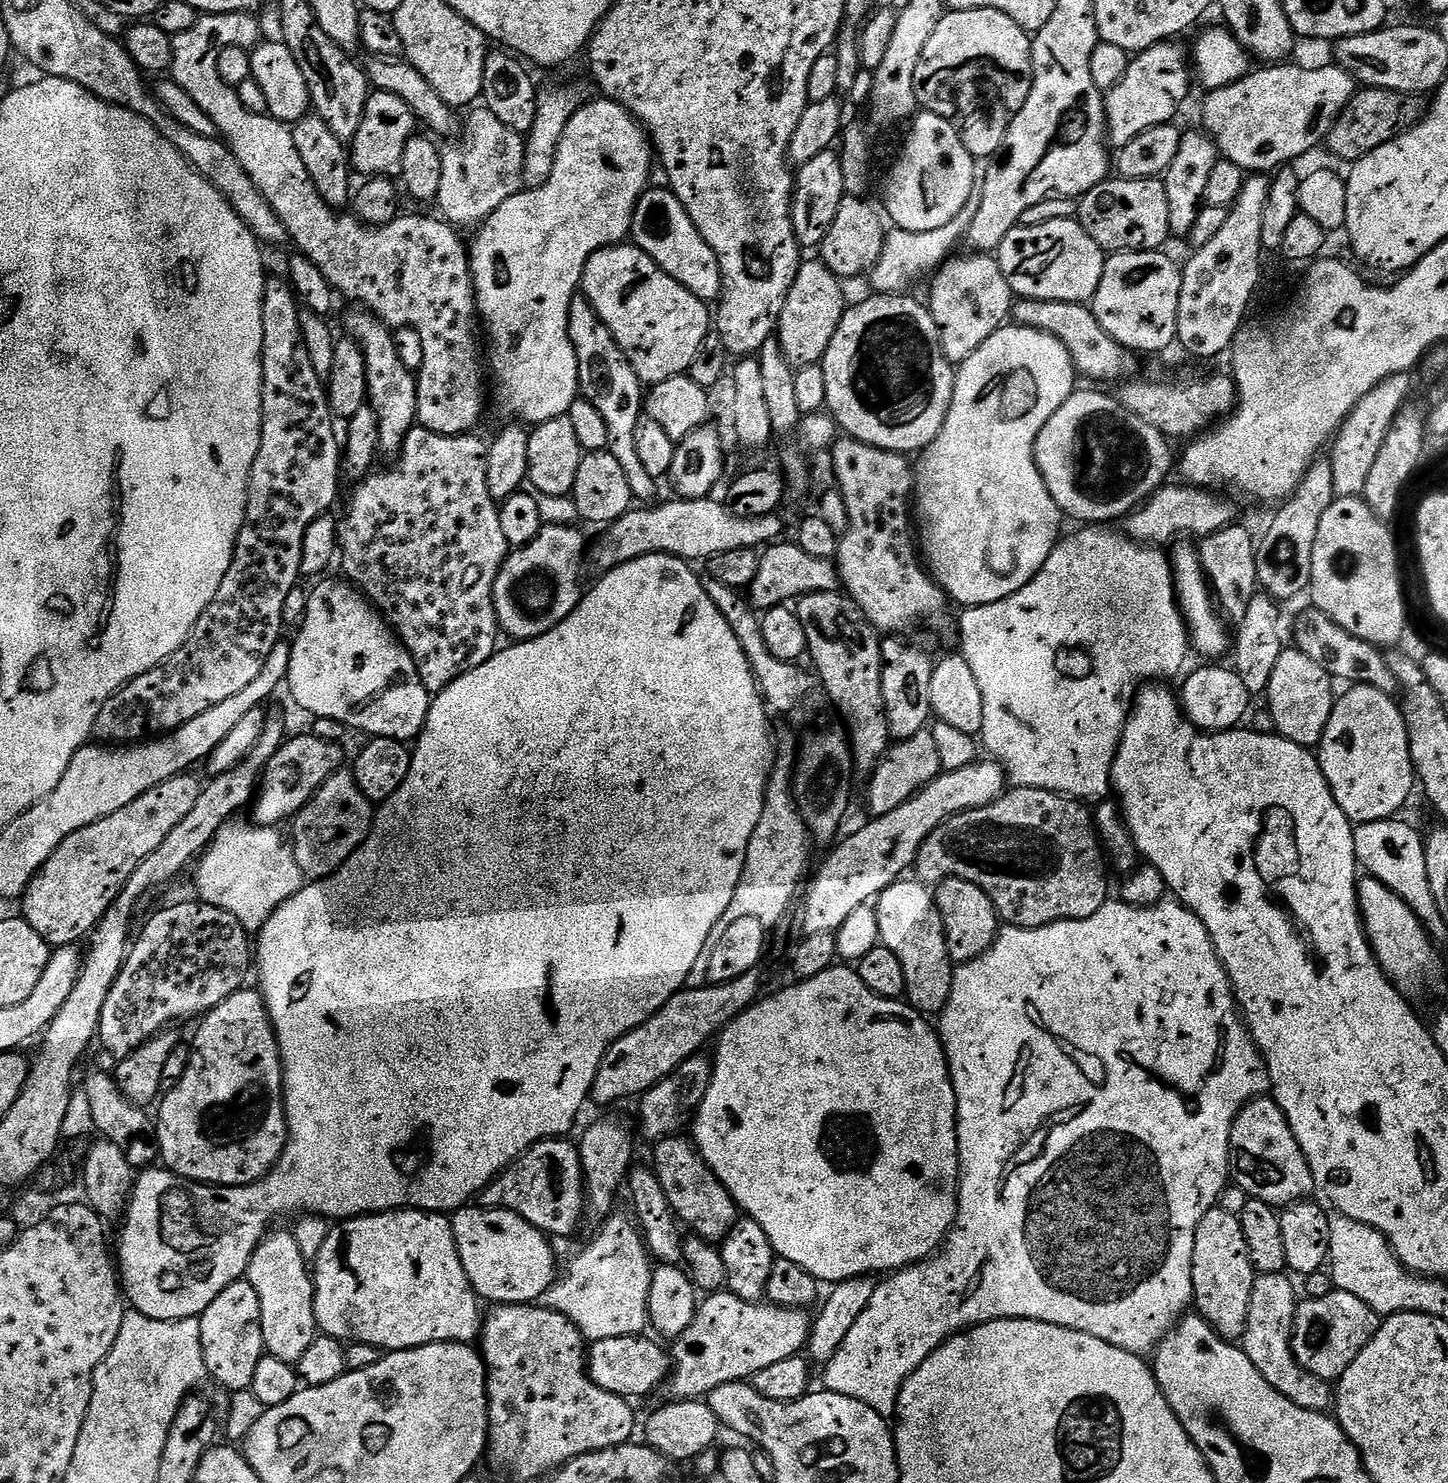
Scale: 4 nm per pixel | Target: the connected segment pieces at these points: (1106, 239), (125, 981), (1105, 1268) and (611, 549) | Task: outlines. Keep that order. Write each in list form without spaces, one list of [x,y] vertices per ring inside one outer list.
[[[1109,178],[1103,184],[1091,188],[1085,196],[1079,197],[1078,221],[1085,228],[1086,234],[1090,234],[1090,238],[1108,254],[1113,252],[1155,252],[1163,249],[1165,247],[1164,243],[1170,240],[1170,202],[1166,202],[1166,186],[1164,185],[1164,181],[1160,178],[1155,180],[1122,180],[1119,178]]]
[[[191,898],[185,904],[172,904],[169,908],[164,908],[161,912],[156,912],[144,924],[144,929],[135,937],[134,943],[129,947],[125,957],[124,964],[120,968],[118,978],[114,982],[114,986],[110,986],[110,994],[106,994],[106,1002],[102,1006],[102,1014],[100,1015],[100,1030],[98,1033],[98,1044],[101,1044],[110,1055],[115,1058],[123,1058],[131,1054],[134,1050],[138,1050],[138,1046],[142,1046],[151,1036],[156,1033],[165,1031],[166,1026],[172,1026],[176,1019],[181,1016],[184,1020],[195,1021],[197,1018],[203,1018],[208,1015],[212,1009],[219,1006],[226,998],[230,998],[230,994],[241,991],[245,987],[244,979],[247,978],[248,972],[250,976],[250,965],[254,960],[254,948],[250,943],[250,933],[246,931],[238,922],[238,918],[234,918],[234,914],[230,914],[226,910],[222,910],[218,906],[210,906],[201,902],[199,899]]]
[[[1165,898],[1152,908],[1135,908],[1129,904],[1109,902],[1098,910],[1098,914],[1090,914],[1090,918],[1081,920],[1059,920],[1041,928],[1014,928],[1004,926],[996,933],[996,940],[978,958],[959,965],[952,973],[950,998],[944,1003],[943,1012],[939,1013],[938,1035],[940,1043],[944,1046],[944,1053],[948,1059],[950,1078],[956,1095],[956,1137],[958,1138],[958,1154],[960,1155],[960,1193],[956,1195],[956,1223],[948,1231],[948,1238],[932,1253],[927,1260],[919,1260],[909,1268],[901,1268],[887,1278],[881,1279],[874,1290],[874,1298],[870,1298],[870,1306],[862,1310],[860,1317],[850,1326],[850,1334],[833,1354],[830,1363],[823,1365],[823,1387],[834,1394],[842,1394],[851,1400],[862,1402],[870,1406],[879,1416],[891,1417],[896,1410],[896,1398],[900,1387],[948,1340],[948,1337],[957,1335],[967,1329],[976,1327],[977,1324],[988,1324],[992,1320],[1037,1320],[1053,1324],[1059,1328],[1078,1330],[1082,1334],[1090,1334],[1094,1338],[1102,1338],[1102,1342],[1110,1342],[1110,1346],[1118,1346],[1118,1350],[1126,1350],[1130,1354],[1144,1358],[1155,1349],[1156,1345],[1184,1319],[1186,1313],[1193,1307],[1192,1295],[1192,1259],[1194,1258],[1194,1234],[1198,1230],[1198,1222],[1206,1218],[1212,1208],[1217,1207],[1220,1195],[1230,1184],[1228,1171],[1228,1155],[1230,1154],[1230,1130],[1236,1115],[1244,1109],[1249,1100],[1263,1097],[1269,1091],[1268,1067],[1260,1051],[1256,1049],[1251,1034],[1246,1030],[1246,1025],[1238,1011],[1236,997],[1232,990],[1232,983],[1228,981],[1226,970],[1214,950],[1214,942],[1206,930],[1206,926],[1186,907],[1175,898]]]
[[[672,498],[669,504],[659,504],[652,506],[657,508],[633,507],[622,518],[618,518],[615,524],[607,525],[606,530],[601,531],[604,533],[597,538],[596,545],[587,549],[587,563],[592,563],[597,568],[597,573],[603,574],[619,564],[625,564],[639,556],[648,556],[652,552],[664,552],[667,556],[677,556],[685,562],[707,562],[718,554],[726,554],[726,550],[759,549],[783,537],[780,535],[784,532],[784,524],[779,520],[779,515],[738,518],[730,514],[727,503],[720,501],[719,504],[716,498]]]

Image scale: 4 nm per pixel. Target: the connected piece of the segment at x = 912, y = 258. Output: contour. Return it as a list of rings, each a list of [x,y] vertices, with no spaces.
[[[976,157],[974,162],[974,185],[966,205],[958,215],[945,226],[932,231],[906,231],[893,227],[887,231],[884,240],[883,252],[878,262],[868,274],[872,290],[879,295],[901,295],[910,289],[922,276],[933,273],[953,253],[952,248],[967,235],[969,226],[974,222],[979,207],[982,206],[983,187],[988,169],[987,157]]]

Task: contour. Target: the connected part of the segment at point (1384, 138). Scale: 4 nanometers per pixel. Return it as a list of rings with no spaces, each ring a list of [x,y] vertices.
[[[1365,87],[1357,91],[1342,110],[1342,114],[1338,114],[1334,126],[1328,132],[1326,148],[1340,160],[1355,162],[1378,150],[1378,146],[1390,142],[1395,136],[1401,136],[1406,129],[1413,128],[1425,111],[1426,100],[1423,95]]]

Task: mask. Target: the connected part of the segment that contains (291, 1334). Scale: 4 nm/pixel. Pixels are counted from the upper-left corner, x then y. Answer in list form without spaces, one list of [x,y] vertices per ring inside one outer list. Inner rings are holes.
[[[269,1231],[250,1258],[246,1278],[250,1286],[254,1286],[254,1294],[258,1294],[265,1353],[294,1366],[318,1335],[314,1314],[314,1276],[309,1261],[298,1250],[295,1235],[291,1231]]]

